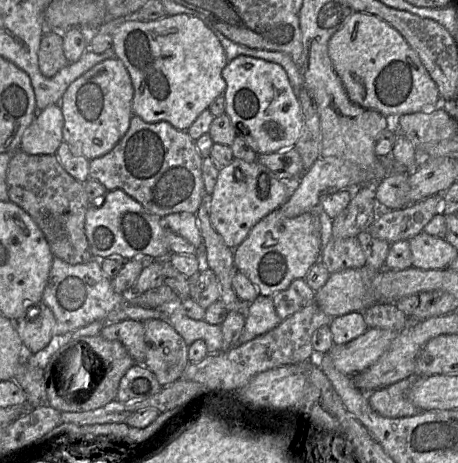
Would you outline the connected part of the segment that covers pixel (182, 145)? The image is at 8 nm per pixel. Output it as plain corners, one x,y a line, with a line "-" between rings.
133,115
127,132
115,147
104,156
89,161
89,178
101,183
107,191
123,190
147,212
159,218
172,213
196,214
206,195
202,179
202,162
203,157
187,131
178,130
166,121
147,123

